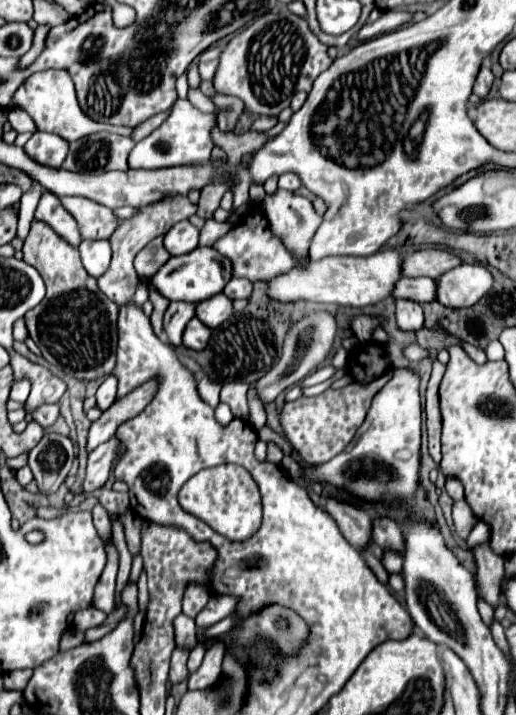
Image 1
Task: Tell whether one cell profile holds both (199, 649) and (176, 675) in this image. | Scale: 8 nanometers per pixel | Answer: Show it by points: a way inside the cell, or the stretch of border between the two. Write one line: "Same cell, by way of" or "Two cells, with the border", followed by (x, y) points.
Two cells, with the border (190, 652), (187, 661), (187, 668), (190, 674)

